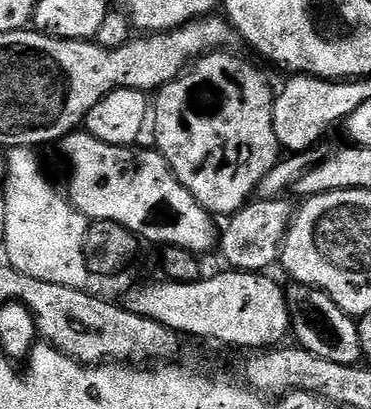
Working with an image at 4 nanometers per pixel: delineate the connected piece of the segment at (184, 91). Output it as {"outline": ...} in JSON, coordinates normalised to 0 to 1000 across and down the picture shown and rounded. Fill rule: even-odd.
{"outline":[[[569,122],[555,134],[536,137],[534,144],[518,147],[504,159],[499,174],[482,186],[437,205],[412,235],[412,313],[418,303],[418,352],[415,359],[450,389],[450,403],[461,408],[461,428],[488,445],[488,455],[499,455],[499,465],[509,465],[509,474],[520,474],[520,484],[531,484],[531,494],[544,509],[555,509],[561,518],[590,533],[620,533],[668,496],[690,477],[698,462],[704,435],[714,430],[736,408],[752,399],[757,389],[757,364],[747,347],[741,320],[736,318],[736,215],[720,208],[720,196],[674,156],[666,147],[652,147],[644,137],[631,137],[623,122]]]}

